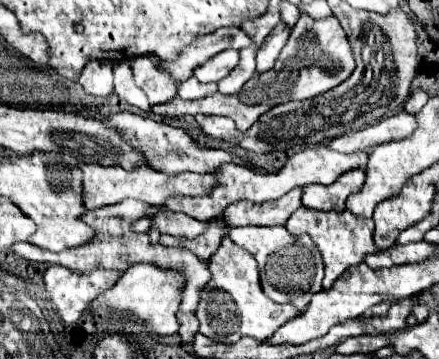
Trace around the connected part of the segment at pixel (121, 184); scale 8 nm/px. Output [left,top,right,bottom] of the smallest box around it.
[80,165,218,209]

